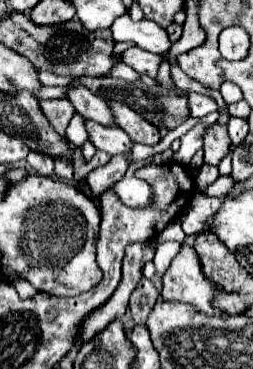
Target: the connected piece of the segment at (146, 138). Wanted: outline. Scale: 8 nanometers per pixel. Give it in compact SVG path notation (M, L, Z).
M109 102L109 106L113 108L117 124L131 136L133 142L147 144L147 146L155 146L161 142L159 128L151 126L143 116L135 114L131 108L123 106L121 102Z

